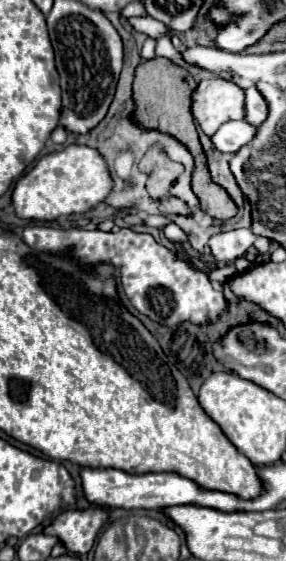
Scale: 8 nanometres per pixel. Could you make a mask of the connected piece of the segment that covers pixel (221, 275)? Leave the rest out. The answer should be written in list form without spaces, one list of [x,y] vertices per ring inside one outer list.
[[[228,264],[228,266],[222,266],[222,268],[216,268],[216,270],[210,270],[210,274],[208,274],[208,278],[214,282],[214,280],[218,280],[218,282],[228,282],[232,276],[236,274],[236,268],[234,268],[234,264]]]

